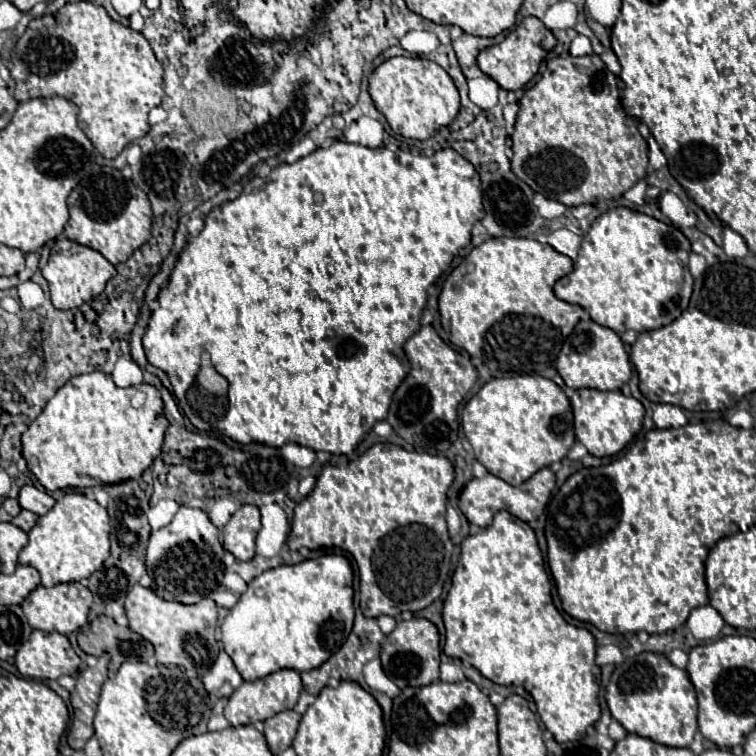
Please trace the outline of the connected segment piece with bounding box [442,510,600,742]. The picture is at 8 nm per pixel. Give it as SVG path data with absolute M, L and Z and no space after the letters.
M502 510L494 522L474 536L462 540L460 564L452 576L452 588L444 602L442 618L446 626L444 652L462 662L470 662L482 676L496 684L524 686L538 708L538 716L558 742L574 742L600 718L600 668L596 666L596 640L586 628L568 624L552 602L552 584L544 568L544 558L534 530Z

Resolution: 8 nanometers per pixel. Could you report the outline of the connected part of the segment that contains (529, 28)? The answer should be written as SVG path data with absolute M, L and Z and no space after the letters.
M528 16L520 22L520 26L510 32L504 42L482 50L478 54L478 66L484 74L488 74L490 78L494 78L504 90L518 90L524 84L528 84L532 80L532 76L538 72L542 58L546 56L546 52L550 52L554 48L554 34L534 16Z

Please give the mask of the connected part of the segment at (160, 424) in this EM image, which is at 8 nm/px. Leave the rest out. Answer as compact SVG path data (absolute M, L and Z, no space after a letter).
M94 370L70 378L46 404L42 414L22 434L22 456L28 470L38 478L46 490L84 488L118 484L124 480L138 480L142 472L160 456L168 420L164 416L164 402L160 392L150 384L132 388L118 388L110 374Z

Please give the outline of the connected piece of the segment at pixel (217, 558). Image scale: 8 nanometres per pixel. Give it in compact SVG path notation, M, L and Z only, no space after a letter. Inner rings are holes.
M180 506L174 520L150 534L146 566L156 584L154 592L164 600L176 600L184 604L196 604L212 590L220 586L224 548L218 528L212 526L204 510Z

